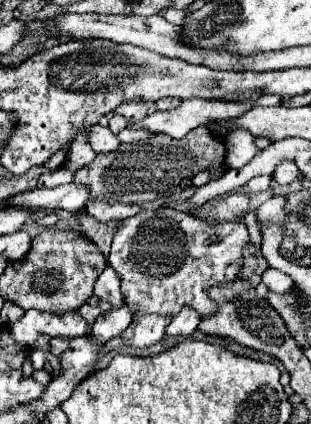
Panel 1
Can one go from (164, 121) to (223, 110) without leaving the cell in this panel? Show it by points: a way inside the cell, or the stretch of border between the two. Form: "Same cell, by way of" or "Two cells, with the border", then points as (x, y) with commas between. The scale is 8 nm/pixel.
Same cell, by way of (193, 118)

